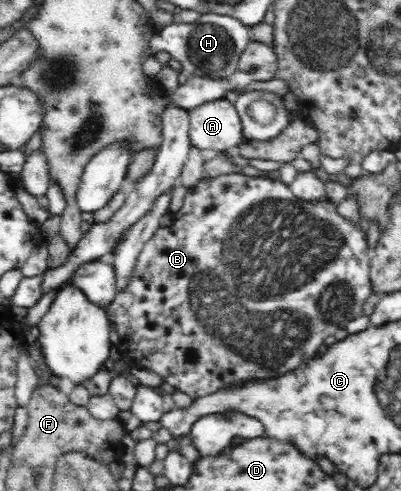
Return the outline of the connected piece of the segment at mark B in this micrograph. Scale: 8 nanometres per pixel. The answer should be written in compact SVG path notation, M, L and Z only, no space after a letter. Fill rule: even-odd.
M238 172L211 179L202 178L195 186L195 191L186 194L172 226L158 228L144 244L136 258L128 286L117 292L114 302L105 309L110 324L116 326L116 333L120 337L122 358L136 369L156 373L163 381L196 399L220 392L222 388L232 388L234 384L282 377L304 364L309 357L318 355L318 350L326 346L327 338L342 338L342 334L346 334L346 330L342 329L346 329L349 322L365 315L364 304L373 293L366 231L358 222L342 217L337 206L329 199L314 202L302 200L291 191L288 184L272 175L269 178L250 177Z

